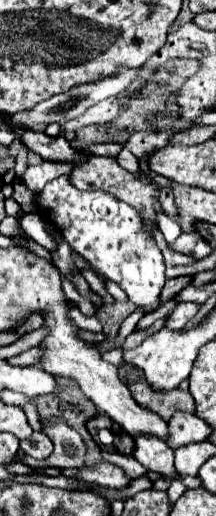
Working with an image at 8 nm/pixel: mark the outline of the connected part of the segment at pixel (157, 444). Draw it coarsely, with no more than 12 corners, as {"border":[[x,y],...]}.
{"border":[[152,434],[134,436],[134,458],[174,480],[174,450]]}

